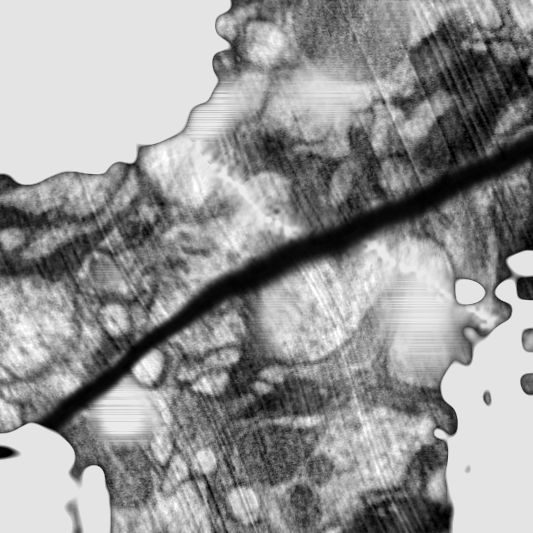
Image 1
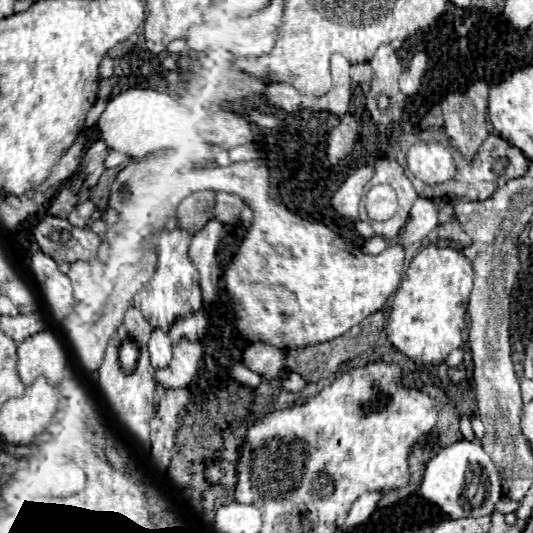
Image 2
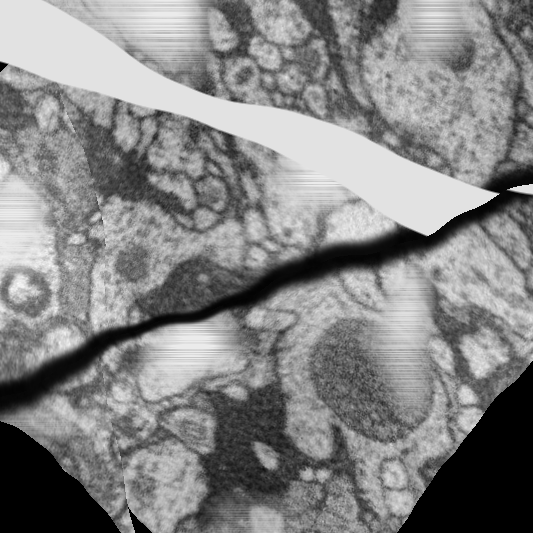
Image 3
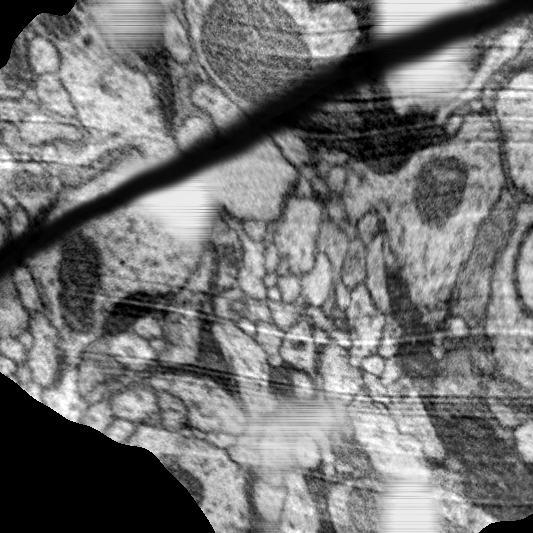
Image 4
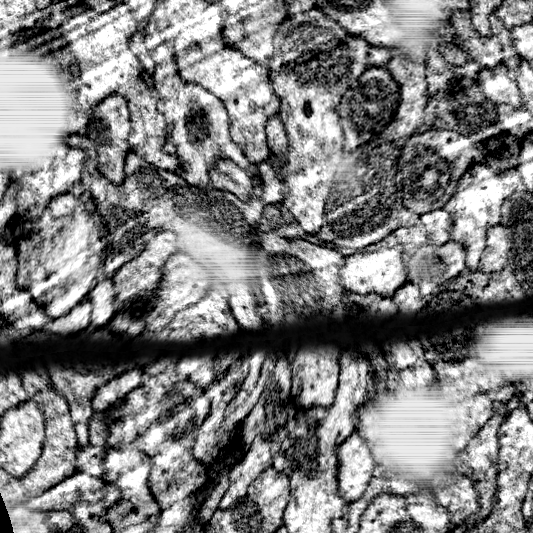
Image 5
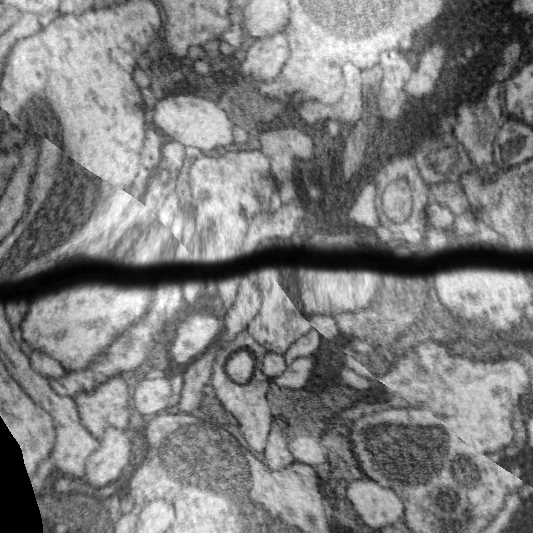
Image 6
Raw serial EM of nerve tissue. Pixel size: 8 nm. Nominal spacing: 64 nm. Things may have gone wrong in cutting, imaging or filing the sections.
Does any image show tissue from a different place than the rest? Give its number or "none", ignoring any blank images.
5

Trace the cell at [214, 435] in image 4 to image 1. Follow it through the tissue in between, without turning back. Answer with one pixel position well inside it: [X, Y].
[0, 374]

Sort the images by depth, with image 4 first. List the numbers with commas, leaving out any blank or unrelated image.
4, 3, 2, 6, 1

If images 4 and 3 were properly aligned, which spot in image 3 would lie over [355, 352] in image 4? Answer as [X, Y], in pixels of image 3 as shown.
[176, 127]

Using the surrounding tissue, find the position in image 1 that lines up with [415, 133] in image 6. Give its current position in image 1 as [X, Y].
[407, 172]

